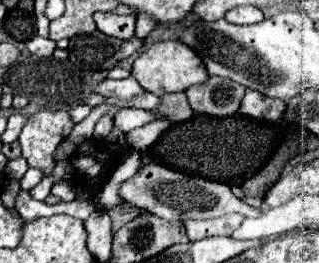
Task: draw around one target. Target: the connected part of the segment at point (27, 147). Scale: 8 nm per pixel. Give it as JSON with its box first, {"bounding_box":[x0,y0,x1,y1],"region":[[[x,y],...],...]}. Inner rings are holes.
{"bounding_box":[19,110,75,176],"region":[[[43,110],[43,112],[31,114],[19,134],[23,158],[29,162],[29,166],[43,166],[45,176],[51,174],[55,166],[53,152],[63,142],[63,138],[69,136],[73,126],[75,124],[69,112],[65,110],[59,110],[59,112]]]}

